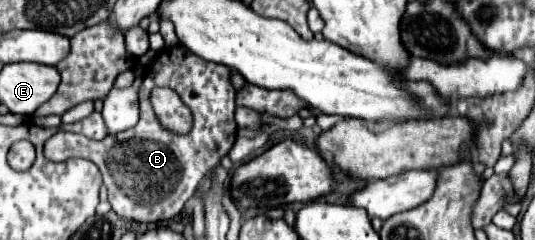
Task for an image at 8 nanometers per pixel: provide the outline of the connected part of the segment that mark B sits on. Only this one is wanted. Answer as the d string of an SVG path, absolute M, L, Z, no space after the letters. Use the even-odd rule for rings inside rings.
M182 45L162 49L156 61L144 71L140 85L140 121L136 127L116 135L106 135L100 141L92 141L74 133L56 133L46 141L44 155L50 161L66 161L72 157L94 161L108 189L112 211L118 217L134 219L138 223L168 221L182 211L184 203L194 195L200 181L210 173L212 167L220 163L220 159L236 141L236 89L230 83L228 71L230 69L226 65L206 63ZM154 87L174 89L190 107L194 115L194 127L188 135L166 131L158 117L154 117L150 105L150 91Z

